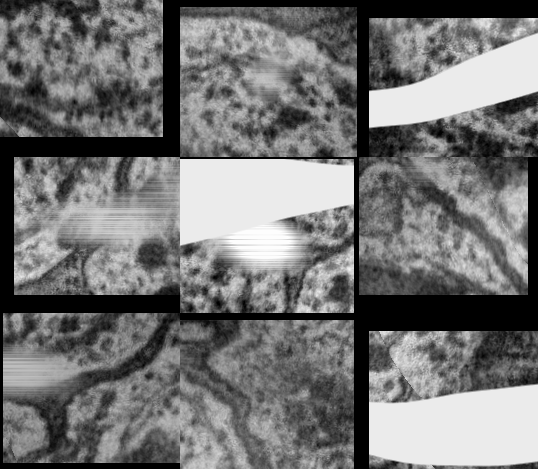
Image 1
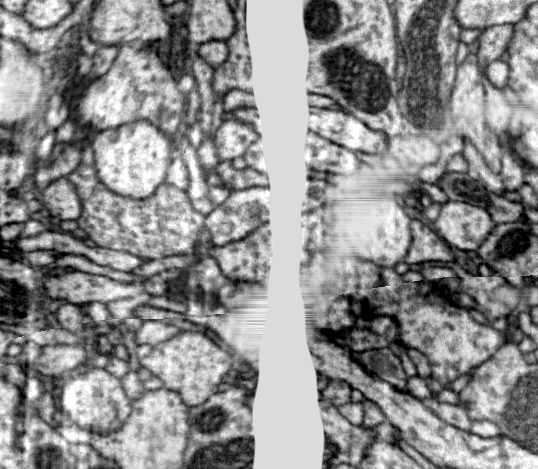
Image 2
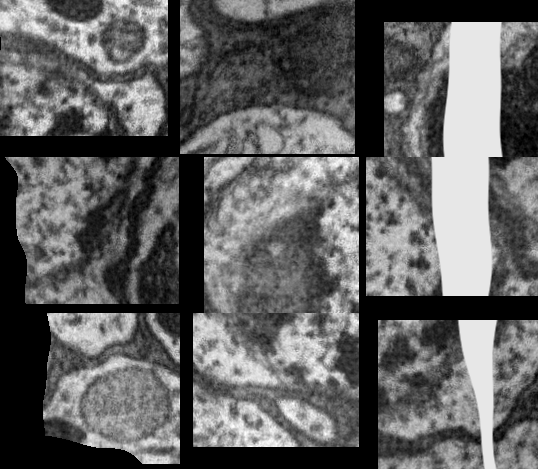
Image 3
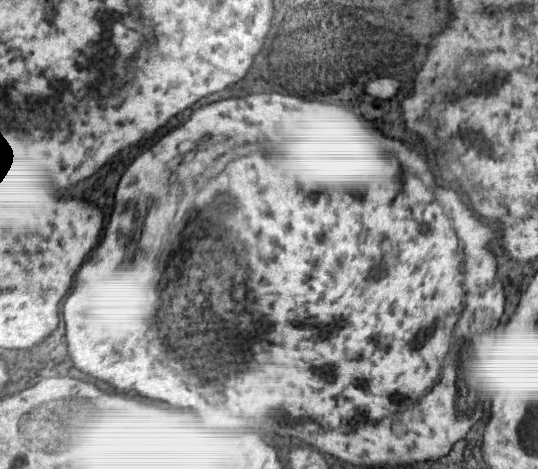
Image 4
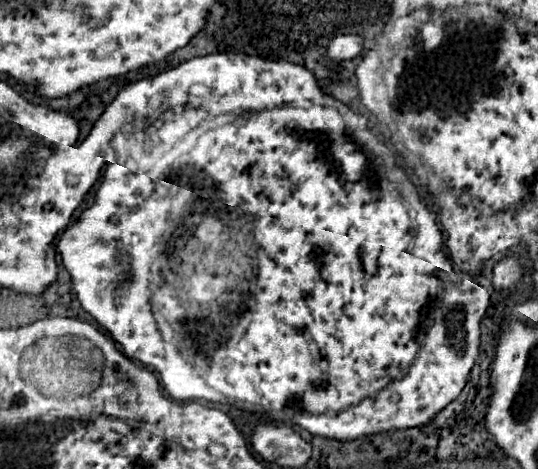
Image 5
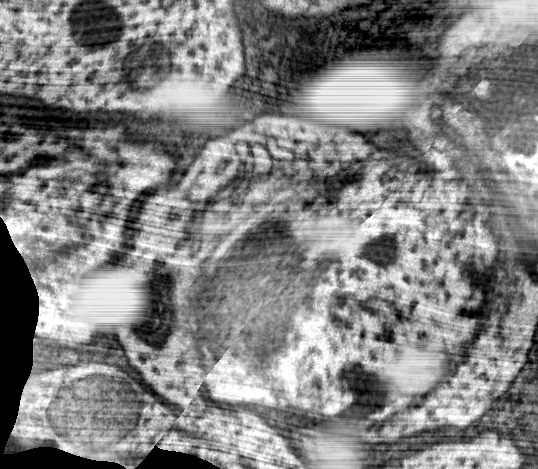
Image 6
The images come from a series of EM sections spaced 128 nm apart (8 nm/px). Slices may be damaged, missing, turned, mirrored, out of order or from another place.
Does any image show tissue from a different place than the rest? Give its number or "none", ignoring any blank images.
2

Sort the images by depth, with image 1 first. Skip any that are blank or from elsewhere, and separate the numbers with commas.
1, 4, 5, 6, 3

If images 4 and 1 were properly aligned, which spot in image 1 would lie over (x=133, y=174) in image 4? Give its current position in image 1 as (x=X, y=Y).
(x=96, y=390)

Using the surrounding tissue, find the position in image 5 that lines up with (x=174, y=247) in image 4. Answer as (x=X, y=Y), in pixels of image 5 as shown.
(x=179, y=208)

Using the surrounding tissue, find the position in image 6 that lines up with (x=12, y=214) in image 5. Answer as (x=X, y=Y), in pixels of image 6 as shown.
(x=37, y=248)

